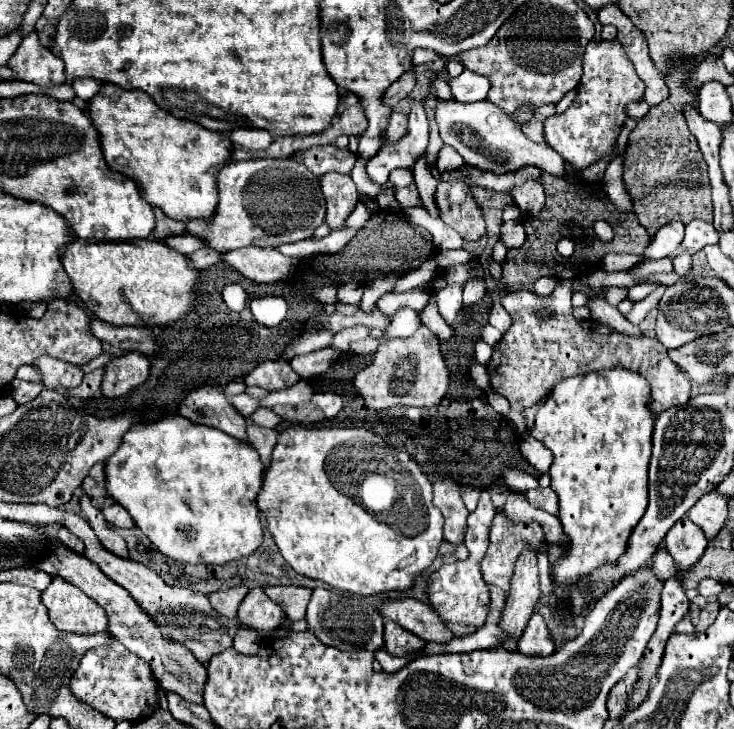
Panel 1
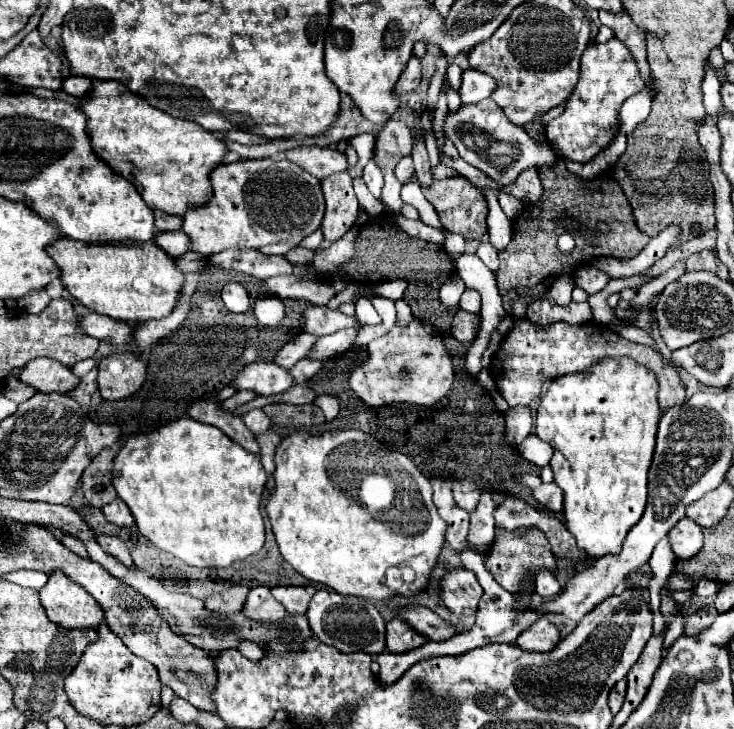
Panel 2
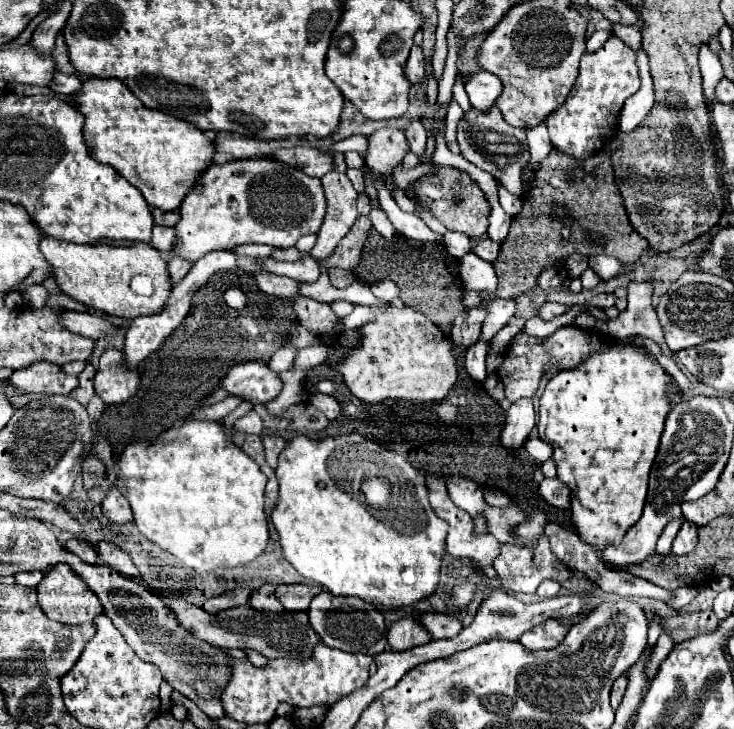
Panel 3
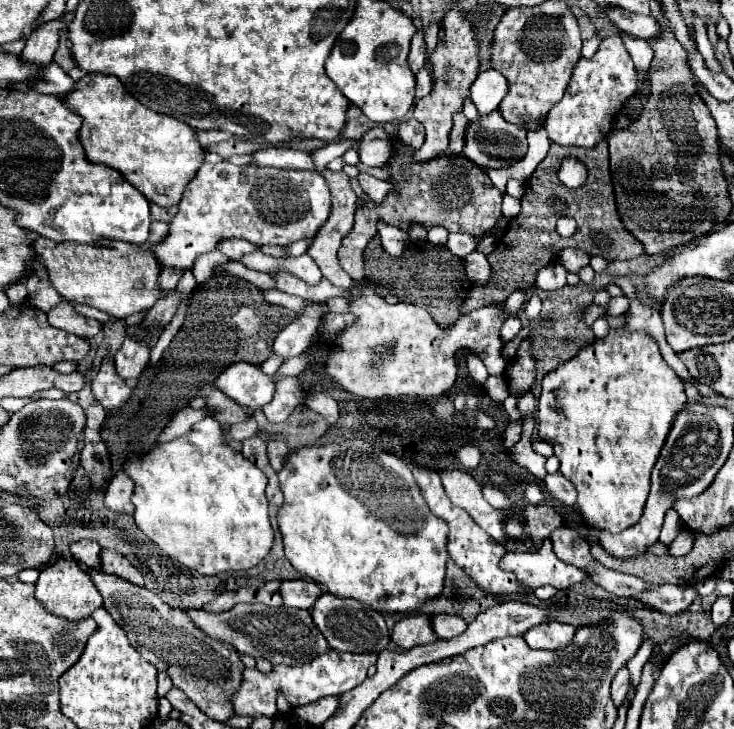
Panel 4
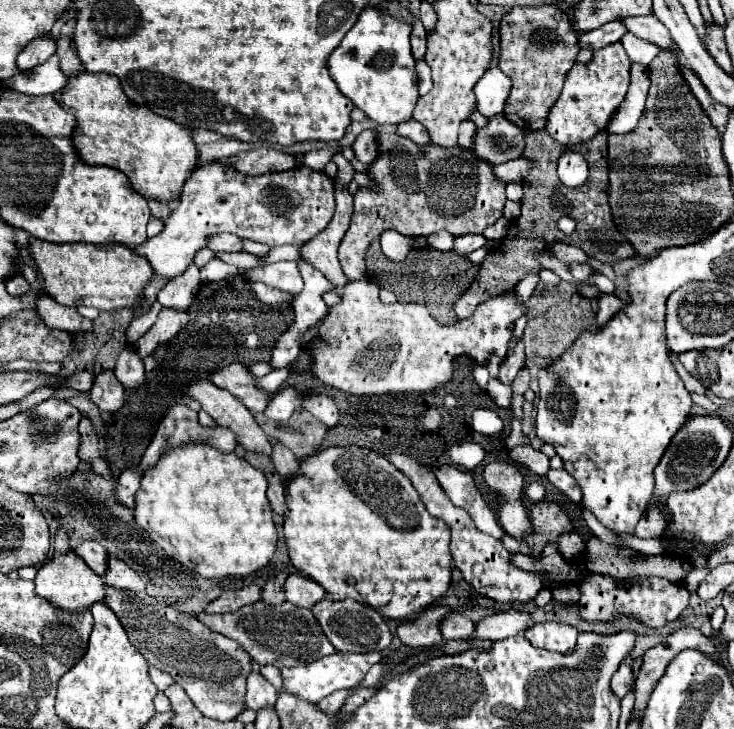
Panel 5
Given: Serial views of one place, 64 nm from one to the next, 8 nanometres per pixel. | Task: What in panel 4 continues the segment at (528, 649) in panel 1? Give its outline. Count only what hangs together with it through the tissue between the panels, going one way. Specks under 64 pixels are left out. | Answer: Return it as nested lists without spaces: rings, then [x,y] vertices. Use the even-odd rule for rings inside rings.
[[[548,620],[544,624],[538,624],[536,628],[530,628],[524,634],[524,640],[528,642],[530,648],[540,648],[540,650],[562,650],[568,644],[572,644],[576,628],[570,624],[562,624],[556,620]]]

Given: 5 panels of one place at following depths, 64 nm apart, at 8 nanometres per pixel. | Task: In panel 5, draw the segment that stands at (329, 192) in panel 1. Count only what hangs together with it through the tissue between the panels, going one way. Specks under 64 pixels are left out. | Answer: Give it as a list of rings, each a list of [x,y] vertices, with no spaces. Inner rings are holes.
[[[336,184],[336,212],[332,222],[328,224],[326,230],[316,234],[300,248],[300,258],[312,264],[316,270],[320,270],[328,280],[332,280],[332,284],[336,284],[338,290],[342,290],[348,282],[346,274],[340,268],[336,252],[344,232],[350,226],[350,218],[352,218],[352,196],[346,188]]]

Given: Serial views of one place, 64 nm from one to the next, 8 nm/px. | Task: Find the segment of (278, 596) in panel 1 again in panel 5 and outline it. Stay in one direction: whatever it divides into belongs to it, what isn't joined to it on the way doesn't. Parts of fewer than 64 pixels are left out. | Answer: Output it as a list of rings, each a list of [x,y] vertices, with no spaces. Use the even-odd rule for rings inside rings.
[[[290,574],[284,584],[284,592],[286,592],[288,602],[302,608],[312,608],[326,596],[320,584],[316,584],[312,578],[302,576],[302,574]]]

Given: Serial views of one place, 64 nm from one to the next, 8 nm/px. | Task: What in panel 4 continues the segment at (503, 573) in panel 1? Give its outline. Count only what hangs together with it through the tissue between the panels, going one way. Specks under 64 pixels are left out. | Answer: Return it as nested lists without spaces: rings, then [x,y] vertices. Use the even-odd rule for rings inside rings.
[[[544,540],[538,552],[508,552],[500,560],[500,568],[514,572],[518,580],[530,588],[554,586],[558,590],[566,590],[586,578],[584,570],[560,562],[560,558],[552,552],[550,540]]]

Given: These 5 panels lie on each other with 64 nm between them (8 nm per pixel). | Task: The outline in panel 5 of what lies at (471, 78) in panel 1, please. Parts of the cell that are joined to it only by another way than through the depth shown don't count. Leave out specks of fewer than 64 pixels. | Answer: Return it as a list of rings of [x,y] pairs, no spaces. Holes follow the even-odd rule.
[[[492,66],[476,84],[474,88],[478,100],[478,112],[486,118],[496,114],[504,114],[504,104],[510,92],[510,78],[498,68]]]

